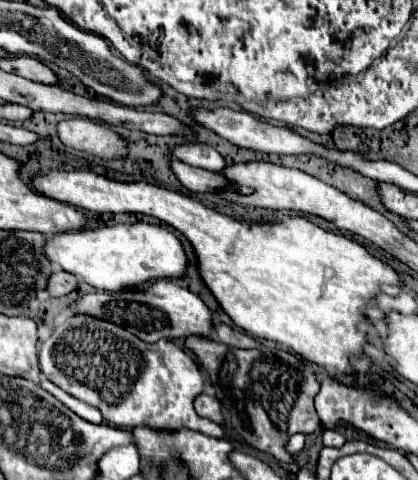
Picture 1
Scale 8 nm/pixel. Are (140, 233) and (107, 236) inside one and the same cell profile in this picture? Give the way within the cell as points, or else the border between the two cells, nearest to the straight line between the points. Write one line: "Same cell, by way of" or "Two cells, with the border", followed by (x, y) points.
Same cell, by way of (134, 245)

